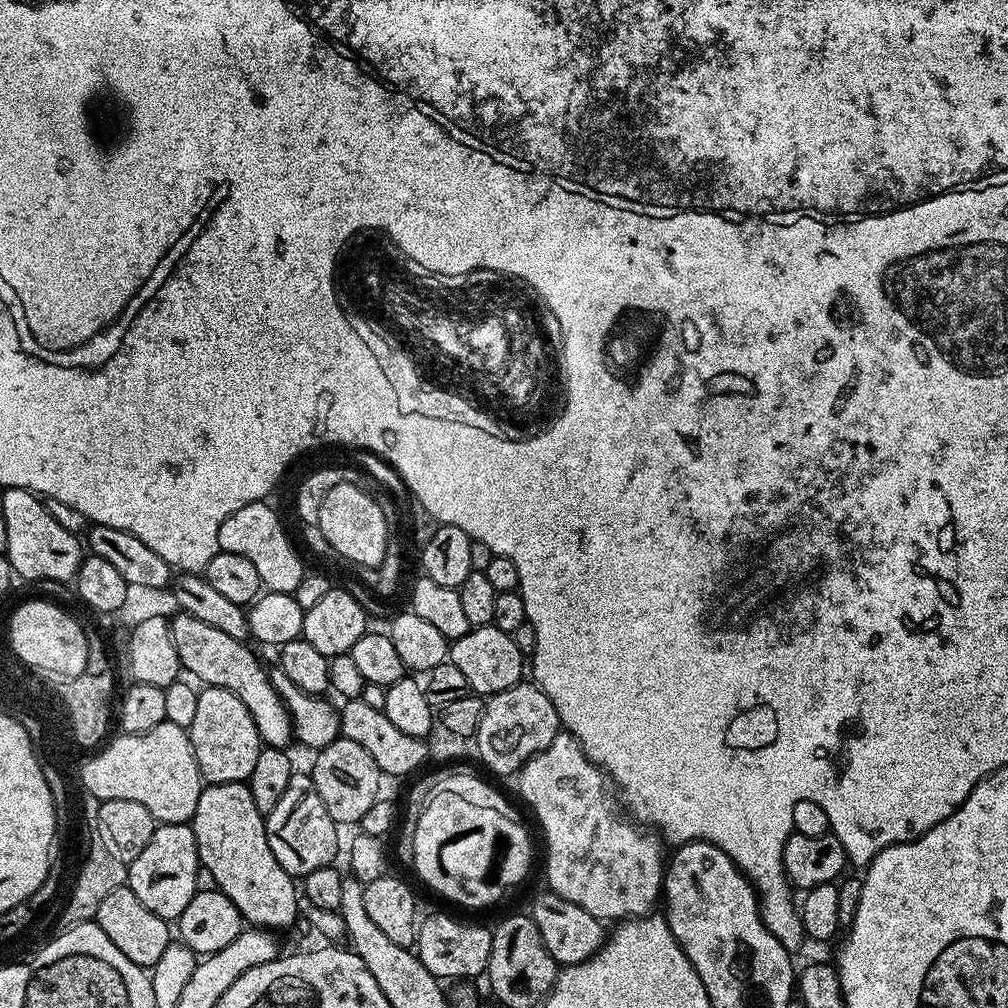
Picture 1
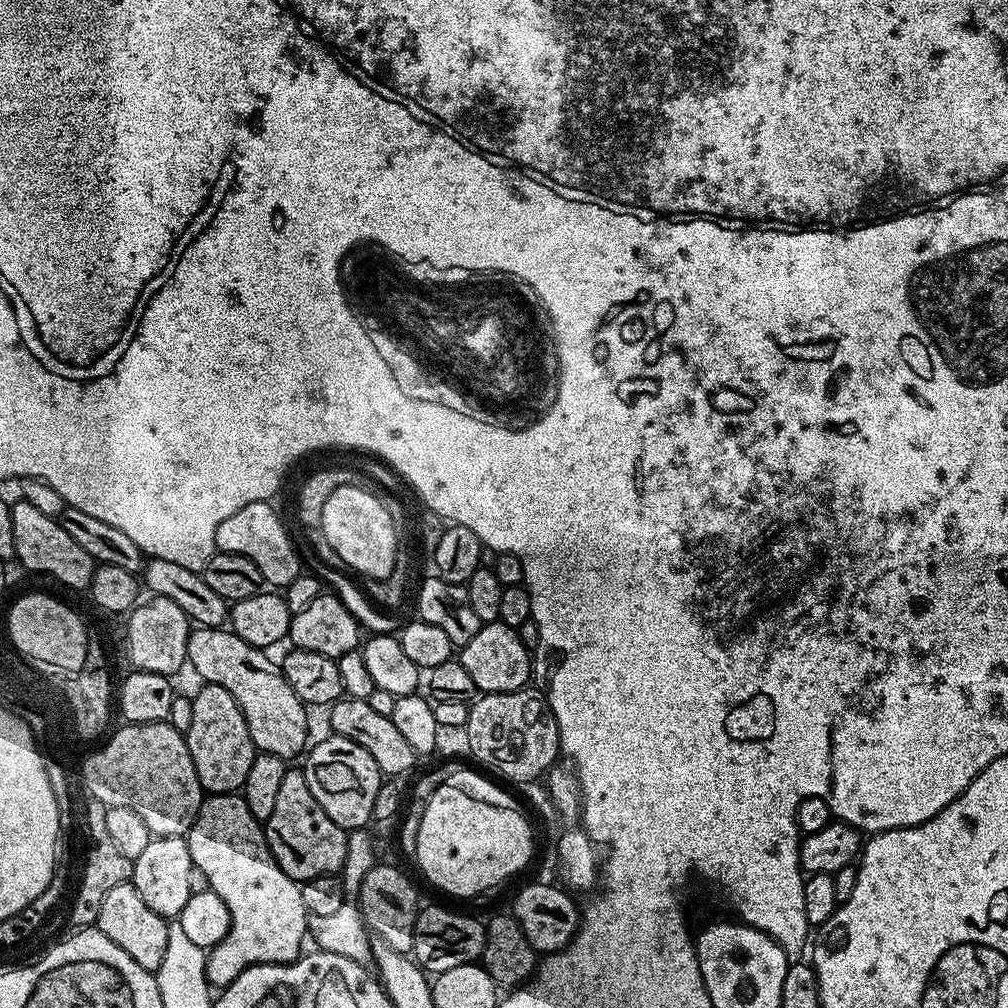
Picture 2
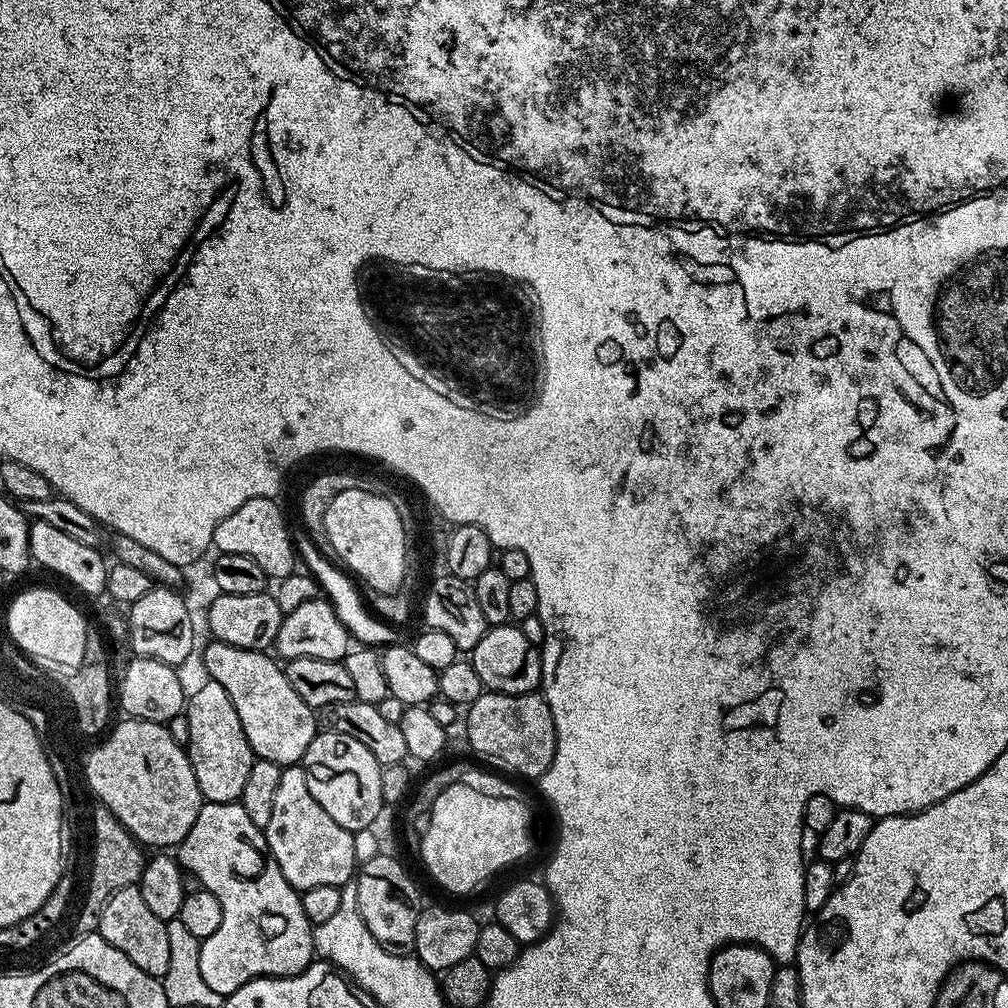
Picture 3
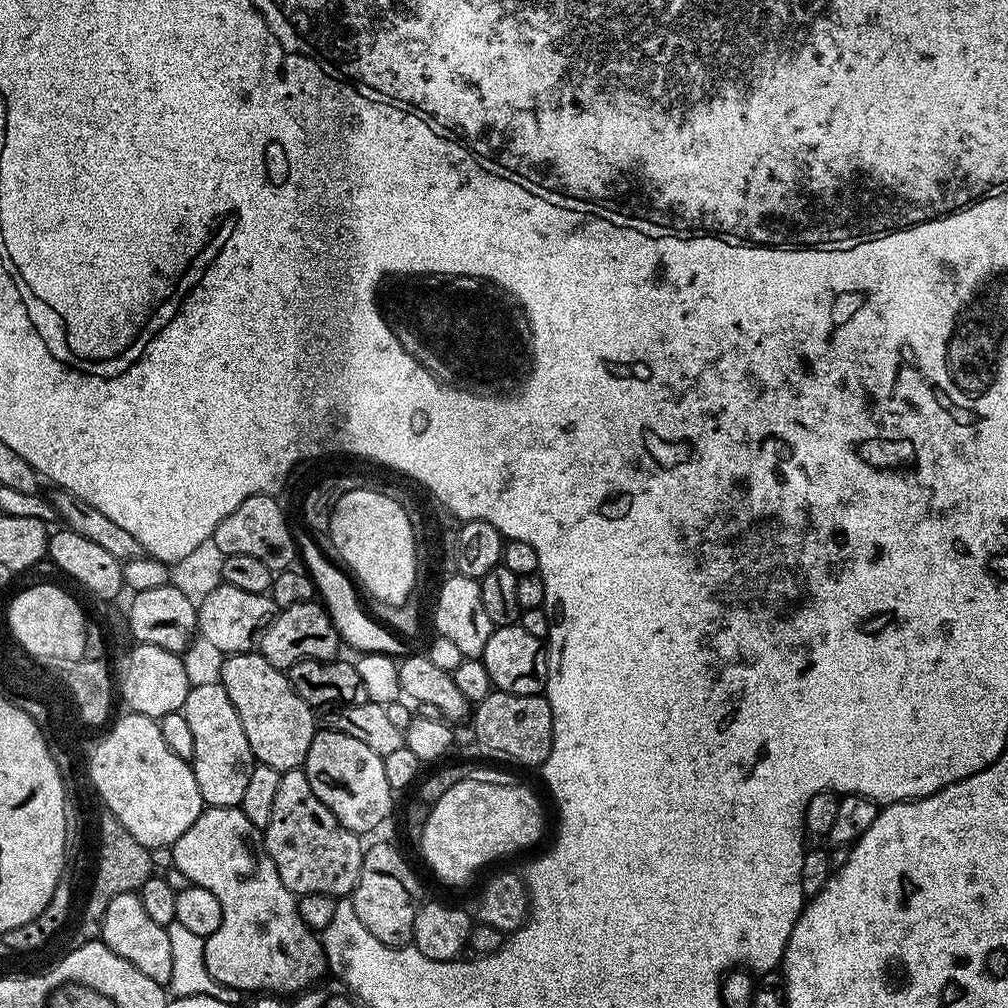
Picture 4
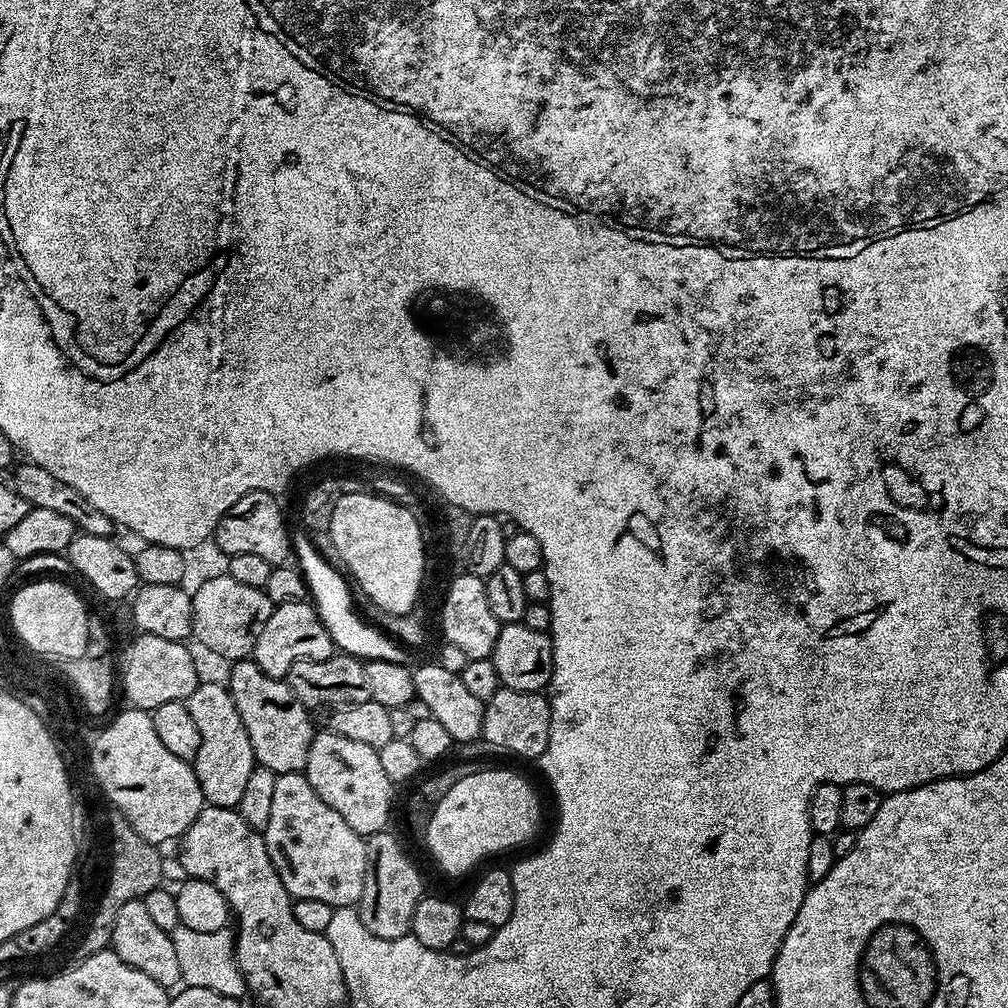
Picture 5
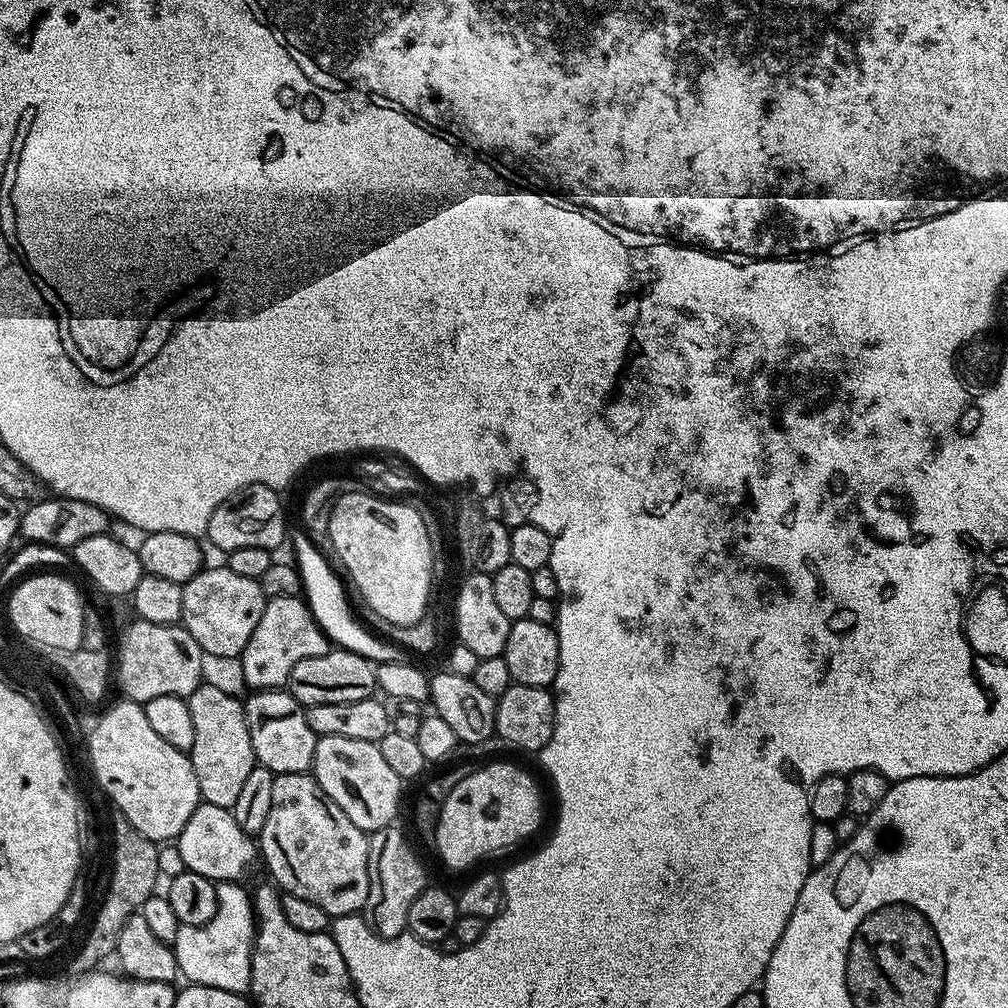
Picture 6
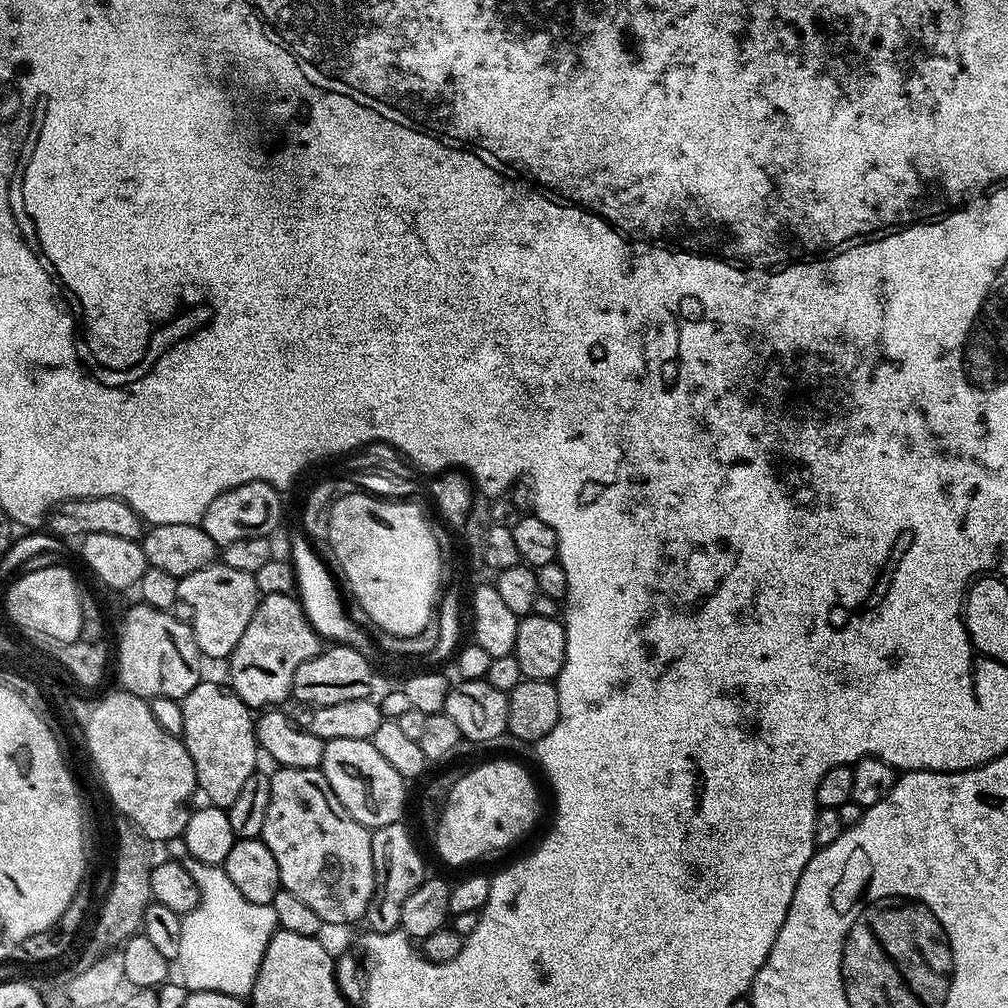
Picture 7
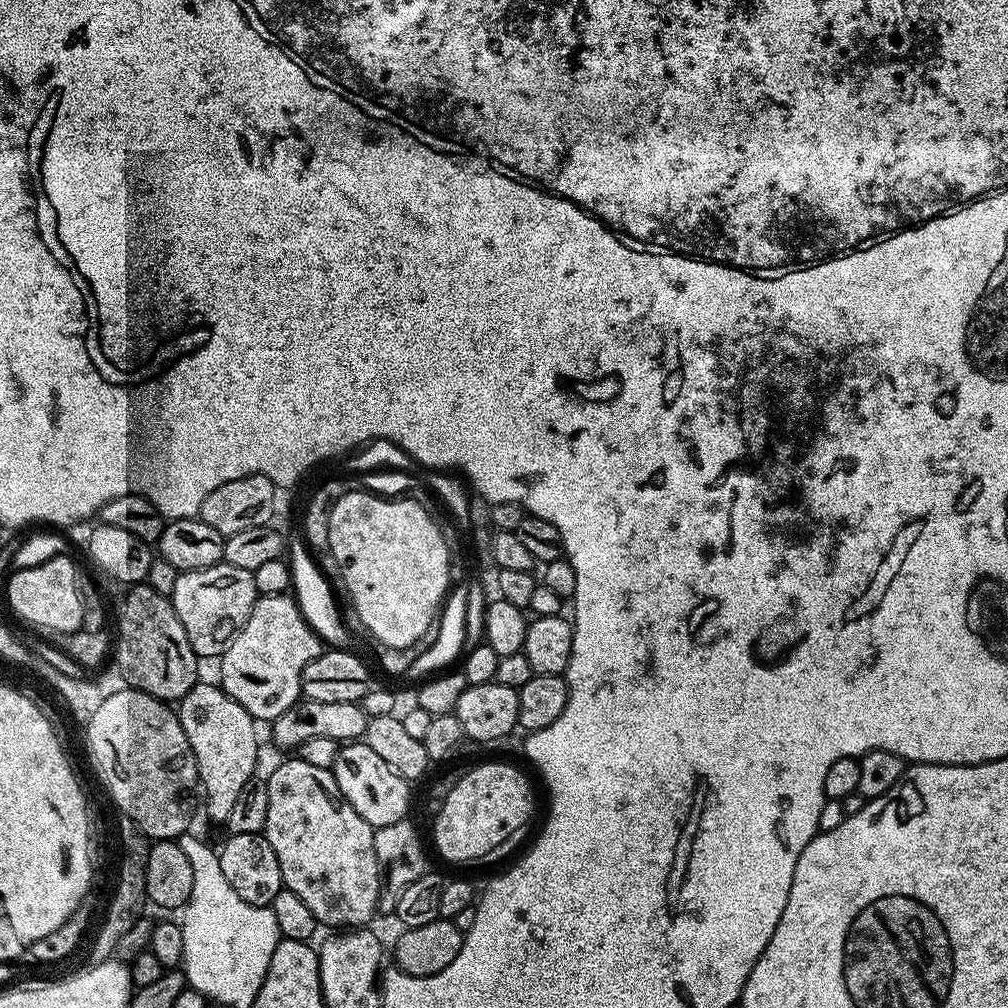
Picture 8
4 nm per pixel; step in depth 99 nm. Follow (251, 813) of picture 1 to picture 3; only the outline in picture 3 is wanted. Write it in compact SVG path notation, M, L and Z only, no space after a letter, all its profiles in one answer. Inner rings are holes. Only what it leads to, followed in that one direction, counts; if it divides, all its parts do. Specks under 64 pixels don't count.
M239 802L235 804L201 803L198 818L194 818L194 826L186 834L186 838L178 846L178 863L181 869L196 875L196 880L203 891L214 894L222 906L222 926L210 934L210 938L200 941L198 954L198 970L202 970L202 978L206 986L219 996L234 994L246 982L257 980L263 976L293 976L313 963L312 929L314 925L306 918L306 910L302 910L300 892L286 882L282 870L278 870L278 862L269 854L264 843L264 829L254 826L246 815L246 810Z

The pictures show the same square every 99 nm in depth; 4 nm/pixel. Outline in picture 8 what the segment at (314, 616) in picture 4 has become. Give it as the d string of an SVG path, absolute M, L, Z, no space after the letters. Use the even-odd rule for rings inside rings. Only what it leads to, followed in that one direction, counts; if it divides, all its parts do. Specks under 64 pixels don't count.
M291 595L260 596L250 618L228 642L220 656L219 685L257 722L271 722L301 699L302 670L322 651L316 631L304 621Z

